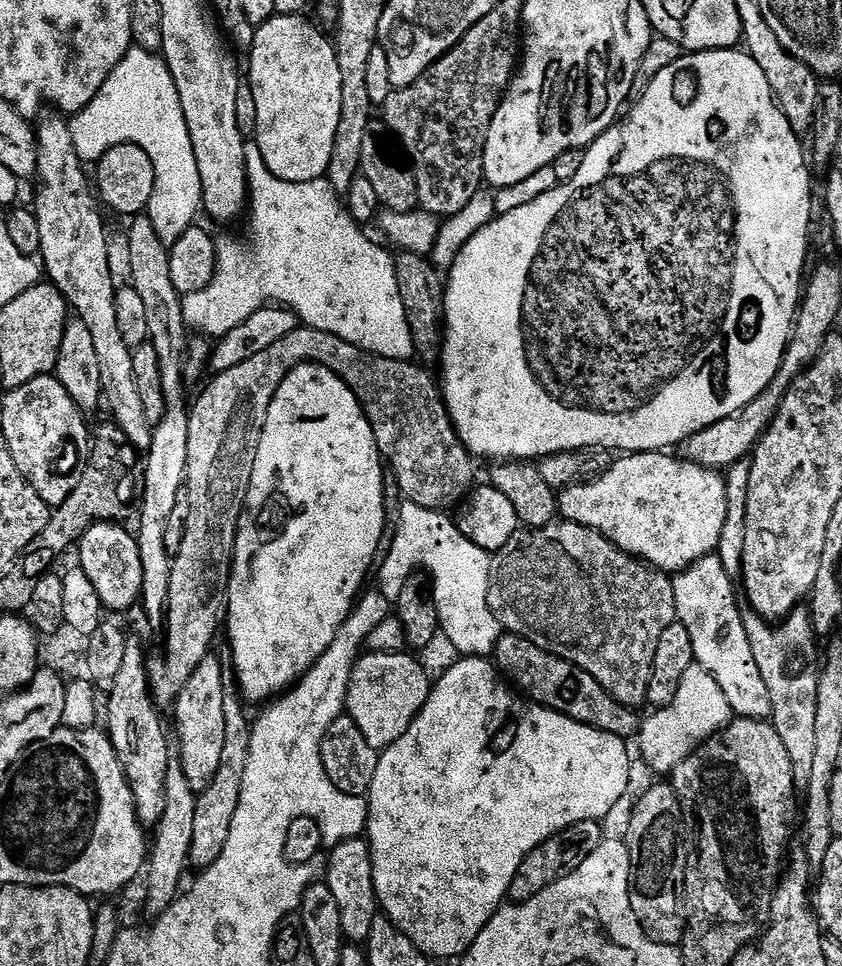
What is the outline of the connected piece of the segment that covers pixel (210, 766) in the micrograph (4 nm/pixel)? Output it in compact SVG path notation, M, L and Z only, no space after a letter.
M209 654L204 661L190 674L190 682L182 690L174 705L176 712L175 739L180 741L182 770L190 786L197 794L206 790L218 774L218 765L222 759L222 745L226 738L226 717L222 715L222 664L215 655Z

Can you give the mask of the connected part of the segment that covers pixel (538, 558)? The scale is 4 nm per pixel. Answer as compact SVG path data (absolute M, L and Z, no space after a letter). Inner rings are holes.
M553 522L544 528L524 528L517 530L512 538L501 549L492 556L490 566L490 590L488 601L490 610L500 619L501 629L507 630L513 636L521 636L534 646L586 670L595 680L602 685L618 703L628 708L639 709L648 698L648 687L650 686L650 674L654 670L654 653L658 650L658 638L662 638L666 626L677 623L676 603L674 602L673 577L667 572L661 572L659 568L653 568L651 564L631 556L629 552L623 552L616 544L611 544L601 532L590 530L581 524L571 522Z

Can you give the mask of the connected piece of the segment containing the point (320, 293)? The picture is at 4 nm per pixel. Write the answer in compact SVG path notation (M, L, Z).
M245 143L244 149L248 163L252 245L243 244L232 236L217 243L216 273L210 286L182 299L182 314L189 329L201 328L211 338L219 338L234 330L234 326L242 326L250 314L271 302L292 309L301 325L314 330L326 330L342 338L342 342L350 342L366 350L371 356L412 360L414 349L410 326L406 322L406 310L402 306L393 253L387 247L379 248L364 233L367 231L356 223L341 197L328 185L327 179L297 184L280 180L264 165L255 143Z

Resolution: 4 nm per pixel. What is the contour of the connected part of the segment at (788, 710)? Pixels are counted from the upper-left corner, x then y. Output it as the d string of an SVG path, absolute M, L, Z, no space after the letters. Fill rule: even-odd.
M797 606L775 626L751 610L741 611L740 617L754 650L754 662L758 662L762 682L766 682L766 690L770 694L770 723L778 730L778 738L782 738L782 746L786 746L790 754L792 776L797 785L807 785L816 752L814 718L818 714L818 682L822 664L821 653L816 653L818 633L812 626L812 613L807 607Z

